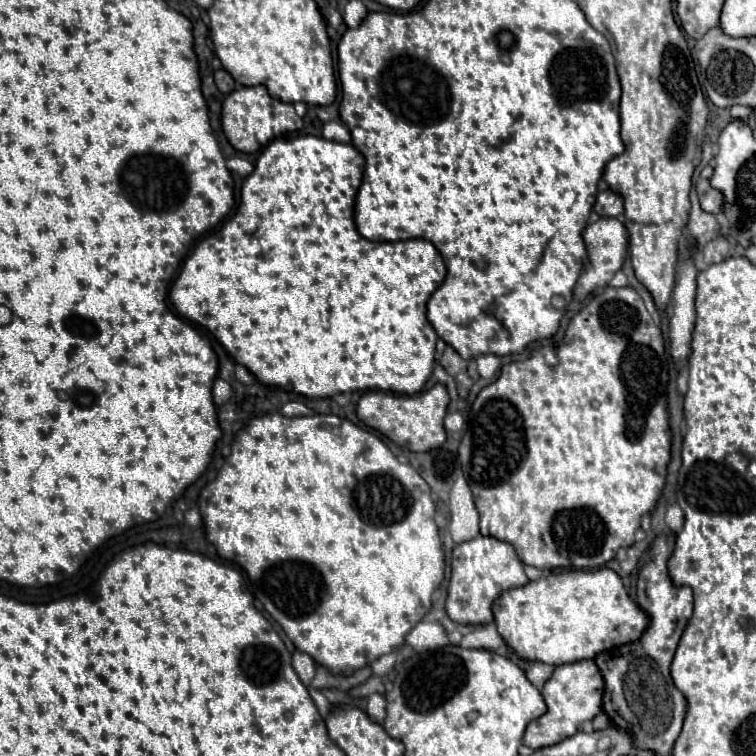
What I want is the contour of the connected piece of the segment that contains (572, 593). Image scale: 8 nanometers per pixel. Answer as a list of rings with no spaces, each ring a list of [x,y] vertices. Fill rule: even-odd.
[[[612,569],[594,571],[564,571],[550,573],[524,587],[514,587],[502,593],[494,603],[494,621],[504,641],[516,651],[520,659],[542,661],[550,665],[564,665],[582,659],[594,659],[598,653],[626,643],[634,643],[648,627],[648,613],[626,593],[622,579]]]

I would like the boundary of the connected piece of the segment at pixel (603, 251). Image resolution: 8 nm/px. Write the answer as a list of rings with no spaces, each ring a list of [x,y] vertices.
[[[600,217],[598,221],[594,221],[586,227],[584,243],[588,249],[588,263],[584,265],[584,271],[574,287],[574,297],[578,297],[578,299],[584,299],[588,293],[606,287],[608,281],[612,279],[612,275],[622,267],[622,263],[626,259],[626,251],[628,251],[628,231],[626,231],[624,223],[616,217]]]

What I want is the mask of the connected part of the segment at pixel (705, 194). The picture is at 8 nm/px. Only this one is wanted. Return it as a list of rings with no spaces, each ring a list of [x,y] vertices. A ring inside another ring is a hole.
[[[706,165],[706,167],[700,171],[700,177],[698,177],[698,181],[696,181],[696,193],[698,193],[698,199],[700,199],[700,207],[702,207],[706,213],[718,215],[718,213],[722,213],[724,195],[722,195],[718,189],[712,189],[712,187],[710,187],[710,177],[712,177],[712,167]]]

